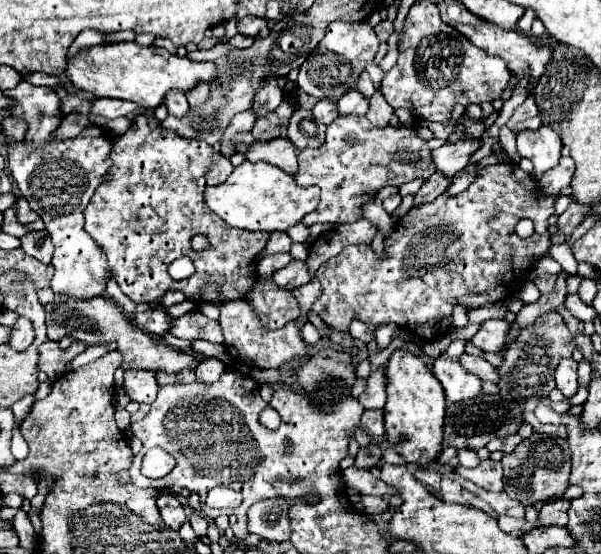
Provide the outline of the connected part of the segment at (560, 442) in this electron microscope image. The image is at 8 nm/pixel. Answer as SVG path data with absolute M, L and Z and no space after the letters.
M534 433L530 439L522 441L514 453L504 455L502 459L504 467L504 491L508 493L510 499L522 503L524 507L536 505L536 503L546 503L548 499L558 499L564 495L572 469L572 459L570 459L570 447L566 439L552 437L546 433Z

